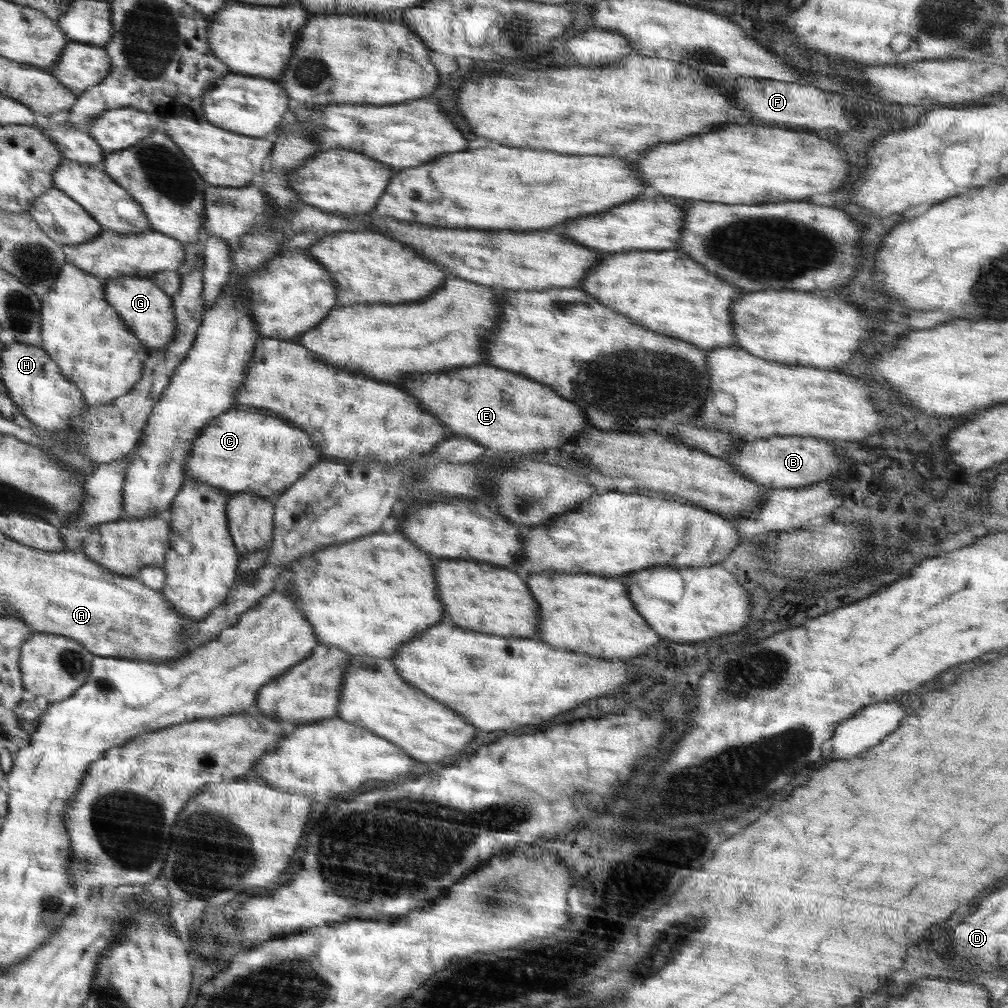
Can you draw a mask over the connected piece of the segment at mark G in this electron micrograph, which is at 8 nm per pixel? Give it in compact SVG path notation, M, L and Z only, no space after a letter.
M121 276L118 279L106 279L105 296L108 302L121 315L121 319L149 350L166 348L174 338L175 320L173 298L162 292L150 278Z

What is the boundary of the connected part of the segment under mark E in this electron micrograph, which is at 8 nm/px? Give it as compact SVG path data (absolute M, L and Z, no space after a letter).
M475 365L452 368L448 372L438 374L414 374L414 376L406 376L402 382L396 384L396 387L414 396L420 403L420 407L426 409L436 419L440 419L451 434L476 440L486 445L488 452L498 451L533 456L549 448L564 447L574 436L594 427L586 419L586 413L582 412L582 408L560 394L556 394L552 387L498 367Z

